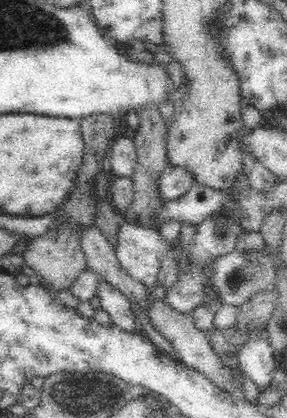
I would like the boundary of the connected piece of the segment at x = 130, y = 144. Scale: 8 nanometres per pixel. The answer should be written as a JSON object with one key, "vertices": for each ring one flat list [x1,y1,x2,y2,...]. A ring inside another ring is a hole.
{"vertices":[[131,132,114,139,110,148,107,160,114,169,113,174,118,177,132,178,138,166,138,151]]}

